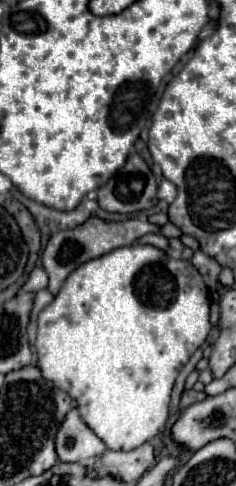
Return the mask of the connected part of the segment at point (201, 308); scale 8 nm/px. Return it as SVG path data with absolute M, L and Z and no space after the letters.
M134 243L92 259L90 263L82 263L82 267L70 273L54 297L54 303L38 317L34 341L38 355L36 367L44 379L78 401L80 417L108 449L132 451L156 437L158 429L166 423L174 381L190 355L208 339L210 329L208 287L194 265L190 263L188 269L186 261L168 259L162 249Z

